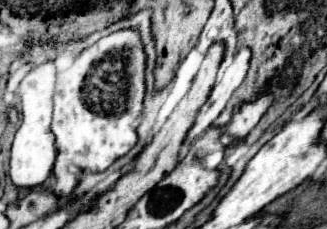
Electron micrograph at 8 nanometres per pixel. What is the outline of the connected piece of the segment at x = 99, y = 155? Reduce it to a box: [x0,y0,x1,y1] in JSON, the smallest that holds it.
[51,28,147,198]

